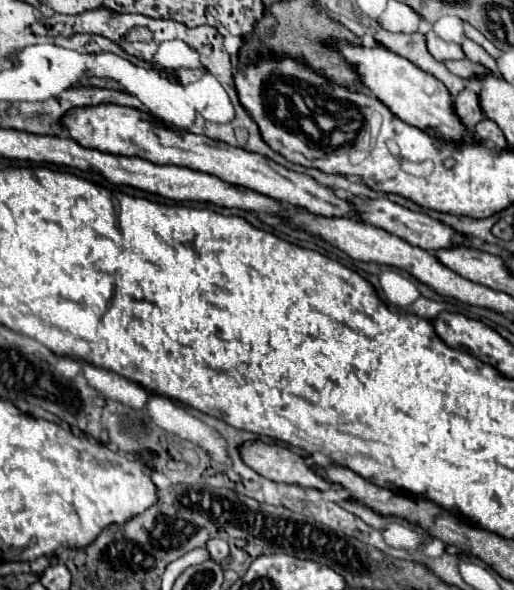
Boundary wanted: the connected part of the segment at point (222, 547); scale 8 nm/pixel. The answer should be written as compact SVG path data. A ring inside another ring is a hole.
M213 538L213 540L209 540L205 548L209 550L211 558L217 560L217 562L223 562L223 560L229 558L229 554L231 554L231 552L229 552L229 544L227 544L225 540L221 540L221 538Z

